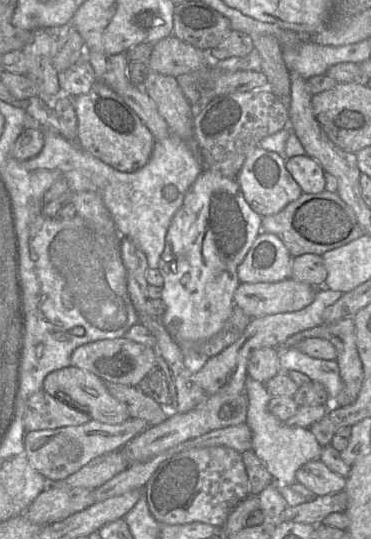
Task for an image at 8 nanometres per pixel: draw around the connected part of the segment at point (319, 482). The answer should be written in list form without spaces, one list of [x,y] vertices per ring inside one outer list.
[[[320,459],[301,466],[295,479],[317,497],[343,491],[346,486],[346,478],[329,469]]]

